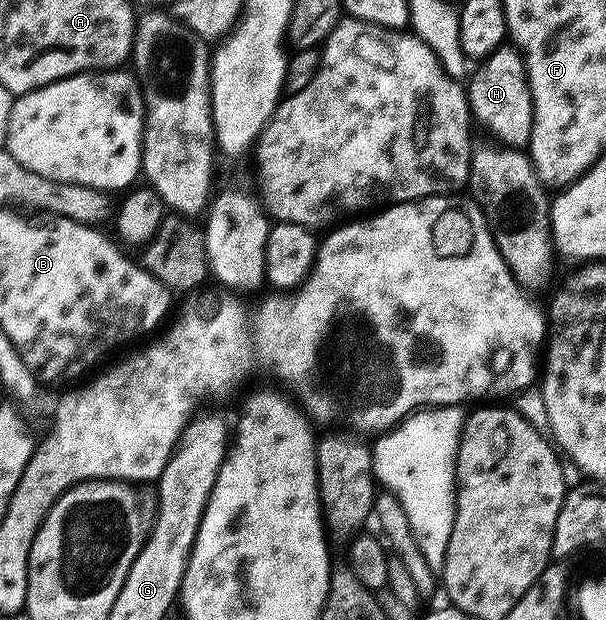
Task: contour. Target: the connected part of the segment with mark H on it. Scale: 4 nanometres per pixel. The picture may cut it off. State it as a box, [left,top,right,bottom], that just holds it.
[466,47,531,147]

